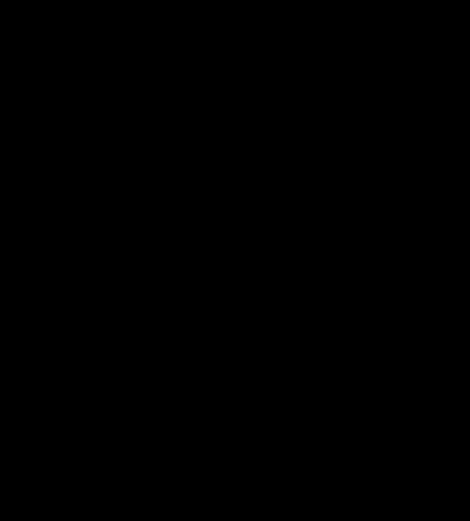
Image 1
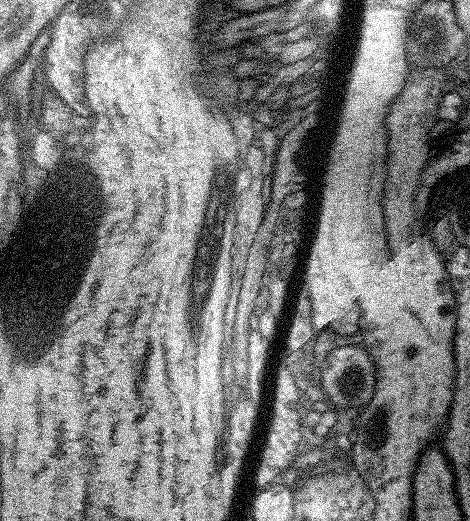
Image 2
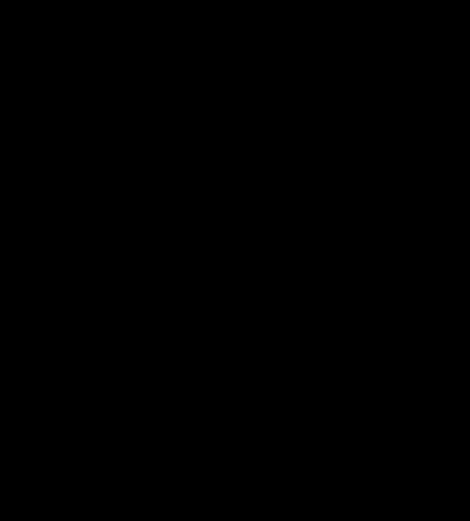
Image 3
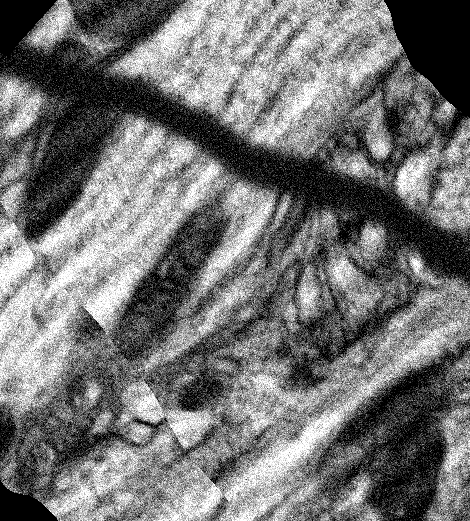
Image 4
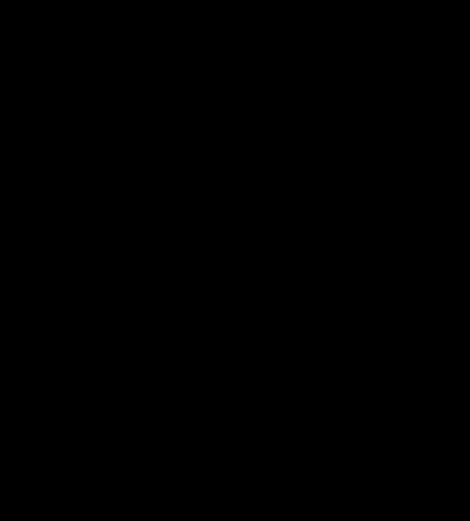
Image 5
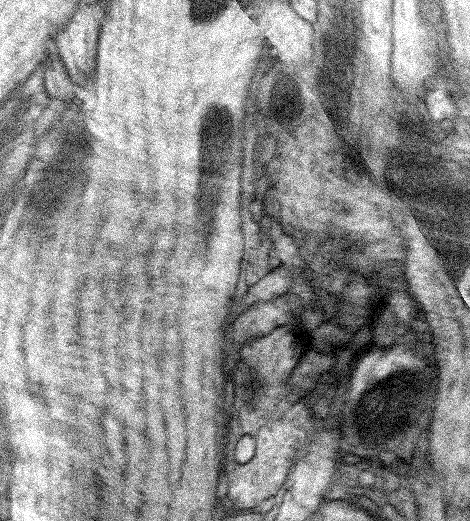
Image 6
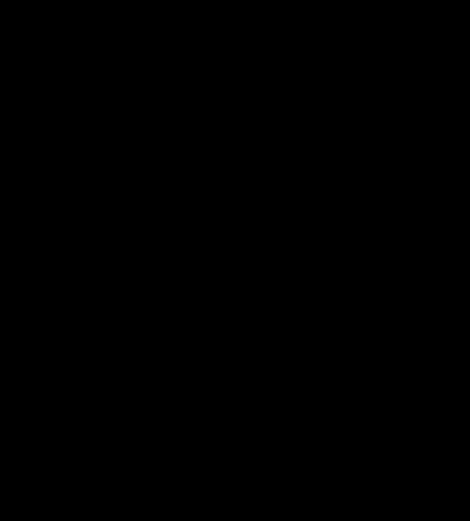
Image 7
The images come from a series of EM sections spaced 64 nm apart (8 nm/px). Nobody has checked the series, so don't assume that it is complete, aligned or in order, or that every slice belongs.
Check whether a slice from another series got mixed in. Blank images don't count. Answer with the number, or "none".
none

